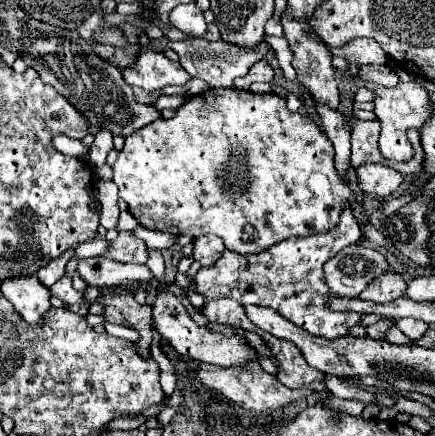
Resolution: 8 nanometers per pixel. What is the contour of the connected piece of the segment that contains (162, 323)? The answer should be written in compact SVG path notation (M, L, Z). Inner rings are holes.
M149 250L149 259L146 263L158 281L157 291L153 297L153 329L171 343L171 347L191 359L199 359L205 363L213 363L213 365L223 365L223 367L231 367L231 365L239 365L245 361L253 361L253 347L241 337L241 335L221 335L221 333L213 333L207 327L199 327L193 323L193 319L187 315L183 303L179 301L179 297L171 291L165 289L163 283L165 264L160 251Z

